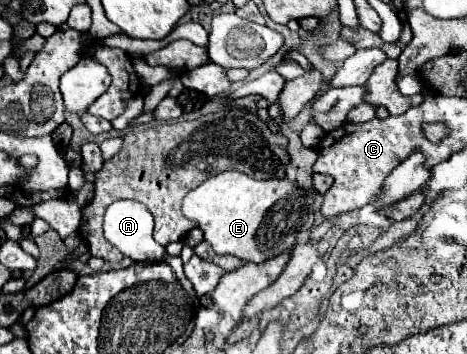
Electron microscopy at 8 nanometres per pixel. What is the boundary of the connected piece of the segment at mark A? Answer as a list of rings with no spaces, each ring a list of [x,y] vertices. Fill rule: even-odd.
[[[117,200],[105,212],[105,238],[133,262],[161,262],[165,248],[153,240],[153,216],[147,206],[133,200]]]

